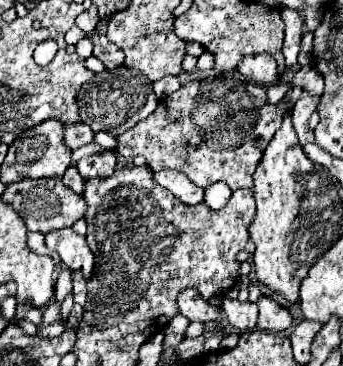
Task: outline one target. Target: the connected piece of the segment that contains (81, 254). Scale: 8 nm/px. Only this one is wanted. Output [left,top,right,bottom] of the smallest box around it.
[45,228,95,278]

